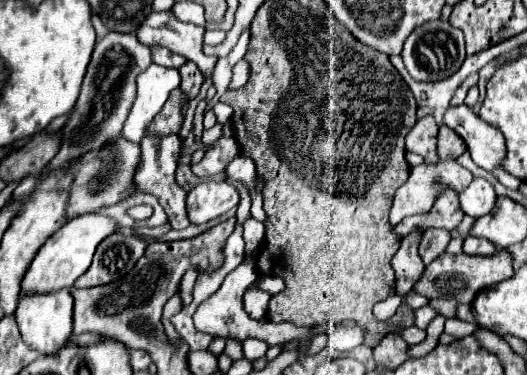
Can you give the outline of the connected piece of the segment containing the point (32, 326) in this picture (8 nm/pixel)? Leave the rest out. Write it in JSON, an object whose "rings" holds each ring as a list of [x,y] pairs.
{"rings":[[[60,289],[56,293],[46,295],[22,295],[16,309],[16,323],[20,327],[24,343],[34,347],[42,355],[54,355],[72,337],[72,295],[70,289]]]}

